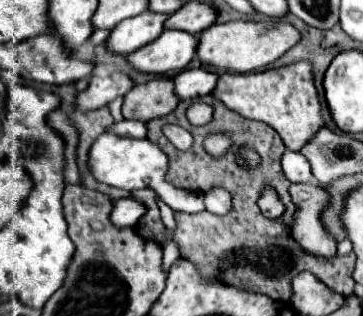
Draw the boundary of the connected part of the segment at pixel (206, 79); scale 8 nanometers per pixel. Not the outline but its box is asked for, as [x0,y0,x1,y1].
[176,67,218,99]

